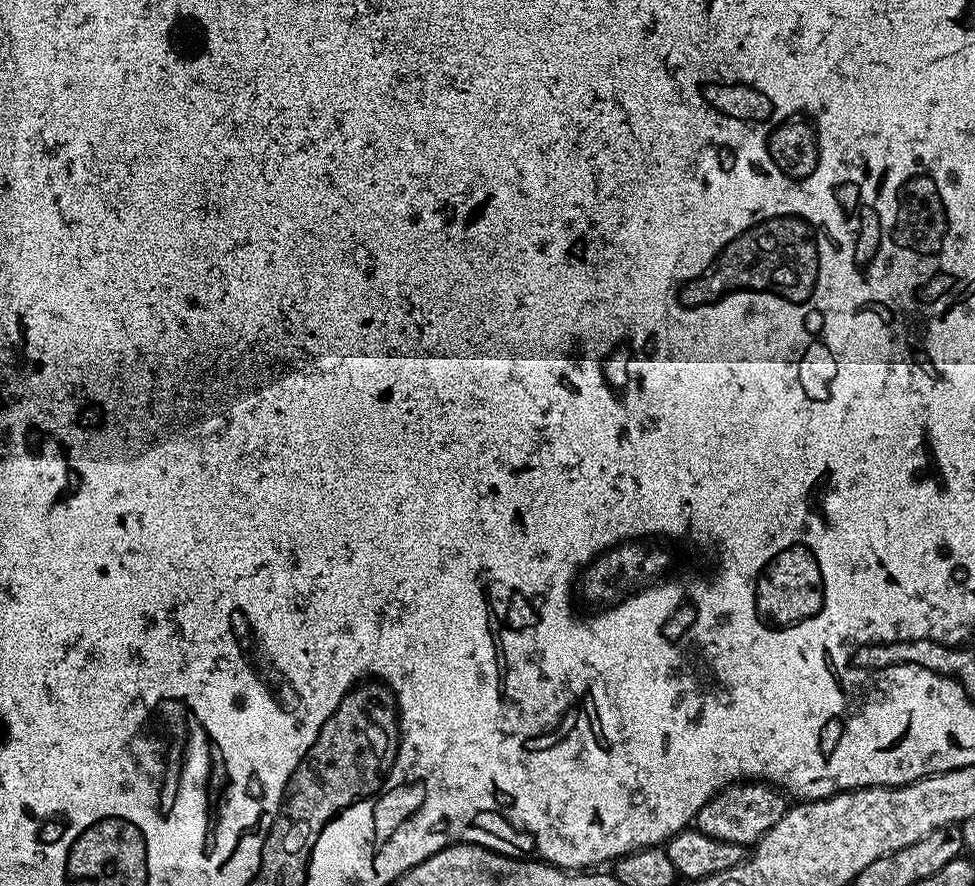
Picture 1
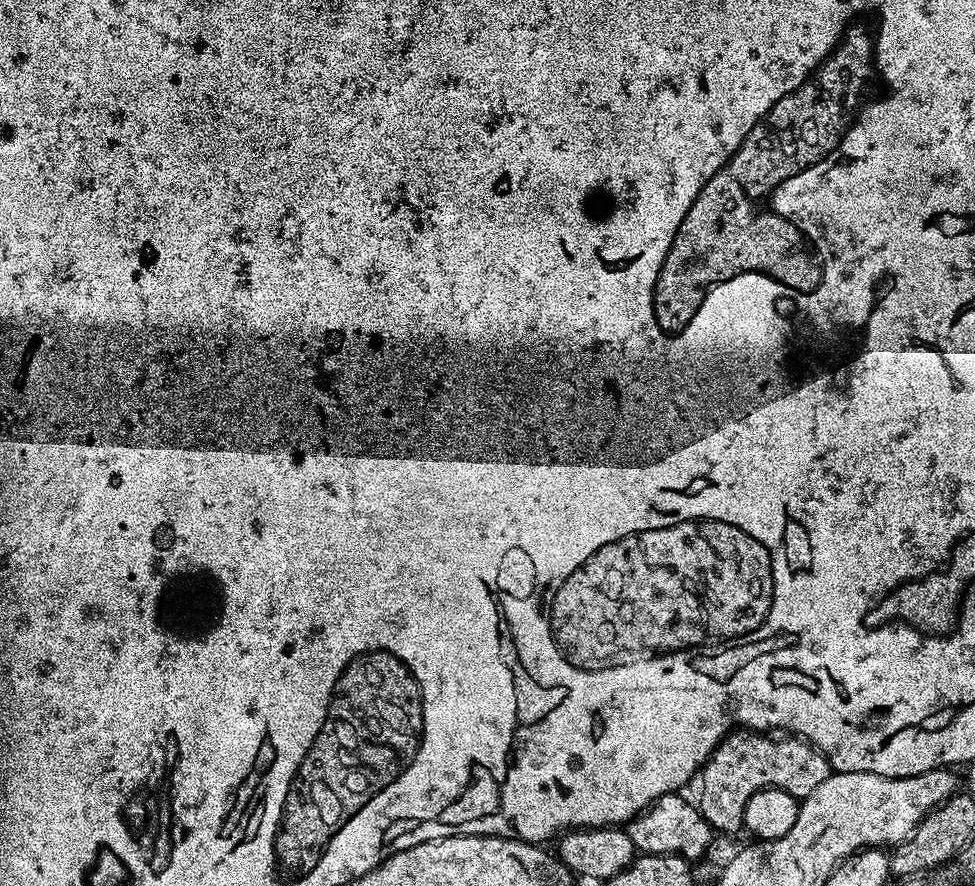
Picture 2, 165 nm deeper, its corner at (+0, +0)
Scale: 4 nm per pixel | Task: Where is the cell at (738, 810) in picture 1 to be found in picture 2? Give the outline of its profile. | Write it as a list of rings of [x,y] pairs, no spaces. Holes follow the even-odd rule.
[[[751,730],[729,732],[699,773],[698,807],[708,825],[717,833],[736,832],[745,827],[748,804],[761,788],[782,788],[799,802],[814,794],[814,790],[818,790],[833,771],[828,759],[799,736]]]

